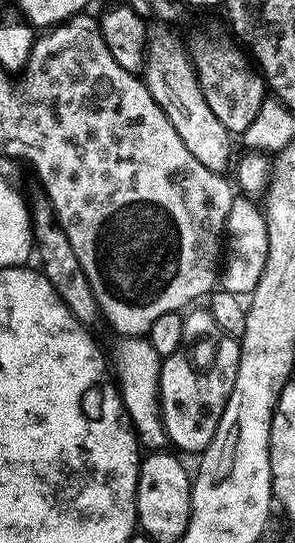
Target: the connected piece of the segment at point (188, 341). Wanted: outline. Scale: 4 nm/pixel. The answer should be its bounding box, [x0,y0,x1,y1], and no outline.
[160,310,240,453]

